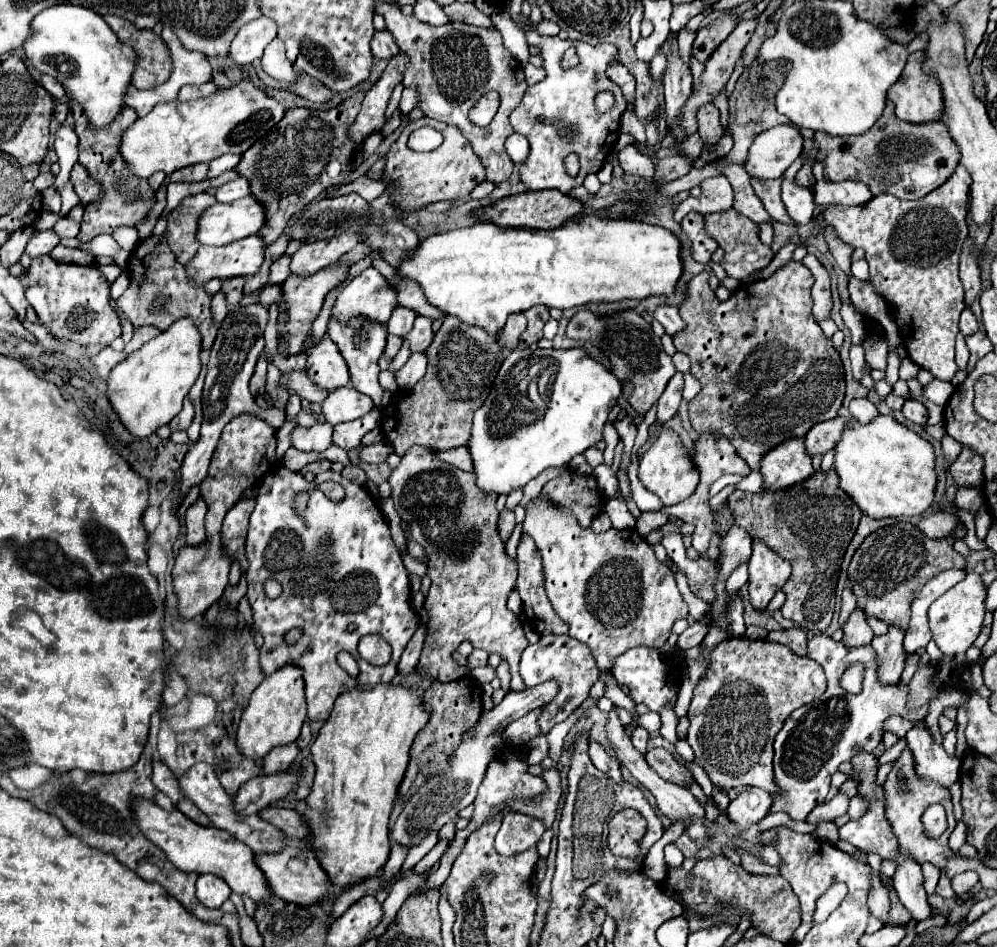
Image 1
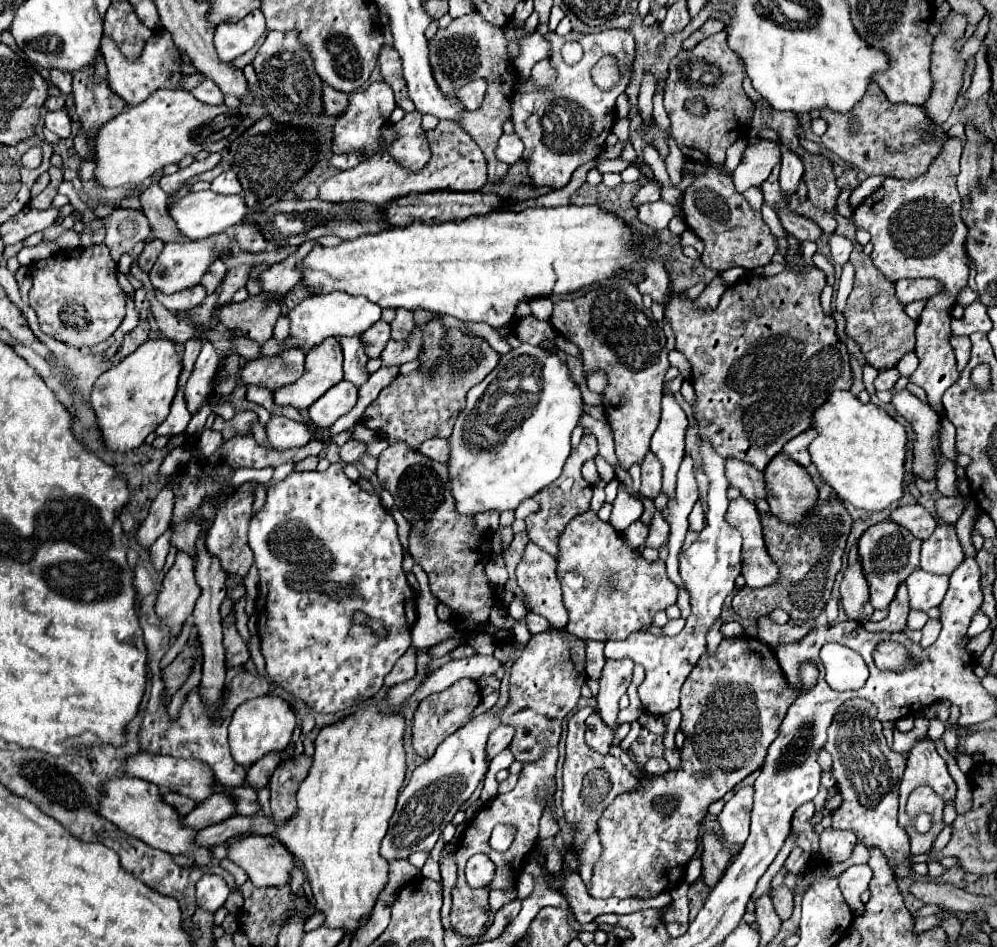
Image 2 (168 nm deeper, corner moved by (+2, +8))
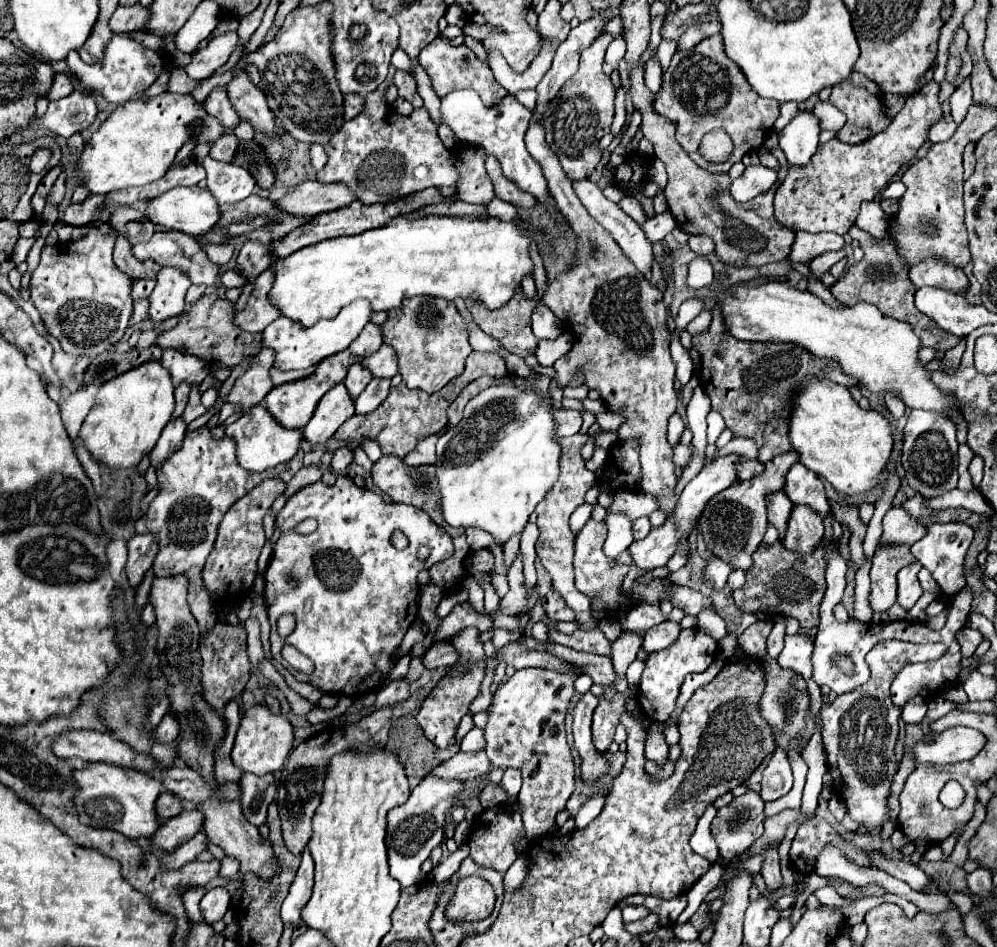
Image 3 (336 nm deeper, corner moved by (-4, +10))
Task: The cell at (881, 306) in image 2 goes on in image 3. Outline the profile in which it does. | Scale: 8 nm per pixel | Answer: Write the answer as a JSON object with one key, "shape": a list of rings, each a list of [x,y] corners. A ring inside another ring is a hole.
{"shape":[[[853,225],[849,229],[849,235],[861,243],[861,249],[863,249],[865,255],[863,255],[863,259],[857,265],[853,265],[847,271],[847,275],[843,279],[839,279],[831,287],[831,293],[835,295],[835,299],[839,299],[843,305],[847,305],[847,303],[861,303],[861,301],[863,303],[871,303],[871,305],[879,307],[879,311],[883,311],[883,315],[891,315],[893,319],[911,323],[911,329],[921,339],[921,347],[931,347],[931,349],[937,349],[937,351],[947,351],[947,349],[955,347],[961,341],[961,337],[955,337],[955,335],[943,331],[929,317],[919,313],[917,307],[913,305],[915,287],[911,285],[911,281],[907,277],[907,267],[899,259],[891,237],[885,237],[885,239],[877,241],[867,231],[861,231],[857,225]]]}

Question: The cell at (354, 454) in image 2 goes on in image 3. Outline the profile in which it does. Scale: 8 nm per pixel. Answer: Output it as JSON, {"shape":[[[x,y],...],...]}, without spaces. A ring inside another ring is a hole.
{"shape":[[[343,445],[343,447],[339,447],[339,449],[335,451],[333,461],[331,461],[331,469],[333,469],[335,473],[345,473],[345,469],[347,469],[351,463],[353,463],[353,449],[347,447],[347,445]]]}

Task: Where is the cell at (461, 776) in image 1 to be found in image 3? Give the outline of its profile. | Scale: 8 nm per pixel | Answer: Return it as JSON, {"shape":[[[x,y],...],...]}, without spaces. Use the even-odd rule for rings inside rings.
{"shape":[[[427,773],[421,779],[421,783],[411,791],[409,801],[387,813],[389,871],[401,883],[401,887],[409,887],[419,881],[425,881],[427,875],[421,873],[421,865],[429,857],[429,853],[435,847],[439,847],[443,839],[443,825],[451,815],[463,787],[465,781],[461,779],[441,779],[433,773]]]}

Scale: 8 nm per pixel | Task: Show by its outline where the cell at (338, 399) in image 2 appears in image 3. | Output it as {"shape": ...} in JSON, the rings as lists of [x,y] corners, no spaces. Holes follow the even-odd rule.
{"shape":[[[339,383],[323,395],[311,421],[303,427],[303,435],[311,443],[325,443],[353,415],[353,399],[351,395],[347,395],[347,387]]]}

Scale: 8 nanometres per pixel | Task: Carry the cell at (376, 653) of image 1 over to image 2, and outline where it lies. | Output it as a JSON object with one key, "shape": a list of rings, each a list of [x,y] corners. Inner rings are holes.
{"shape":[[[409,647],[403,657],[395,663],[395,667],[391,669],[391,673],[385,677],[385,687],[393,687],[397,683],[403,683],[403,681],[409,681],[415,677],[415,649]]]}

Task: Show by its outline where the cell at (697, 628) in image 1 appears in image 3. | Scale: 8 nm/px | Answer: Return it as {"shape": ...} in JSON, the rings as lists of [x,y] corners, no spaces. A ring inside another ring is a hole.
{"shape":[[[663,621],[655,627],[651,627],[645,635],[645,641],[643,641],[643,649],[647,653],[653,653],[653,651],[661,651],[663,647],[669,647],[671,643],[675,643],[675,639],[679,637],[681,633],[681,625],[675,623],[675,621]]]}

